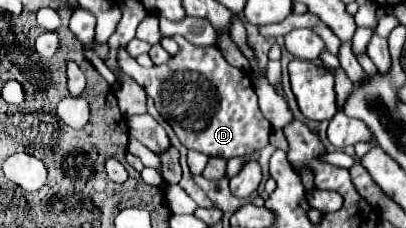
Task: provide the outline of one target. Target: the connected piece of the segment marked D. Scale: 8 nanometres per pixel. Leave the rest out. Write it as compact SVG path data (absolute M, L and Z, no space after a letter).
M175 36L173 40L177 40L181 50L167 64L143 68L125 52L125 48L119 48L117 62L123 72L143 86L147 96L153 96L155 108L171 124L181 144L207 156L227 160L267 146L271 124L259 110L249 76L243 70L229 66L217 46L193 46L181 36Z

